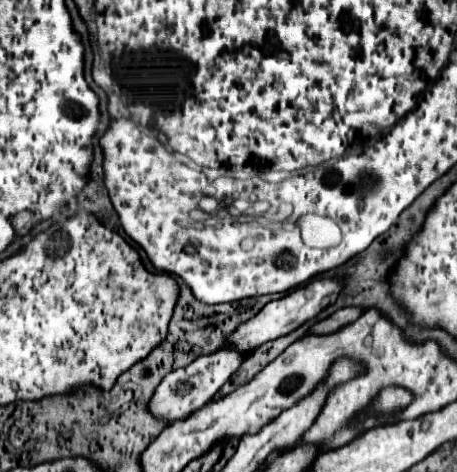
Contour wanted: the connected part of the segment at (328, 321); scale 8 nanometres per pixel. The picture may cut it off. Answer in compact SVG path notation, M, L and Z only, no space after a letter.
M353 306L339 308L335 314L331 314L331 316L327 316L325 320L313 324L313 328L311 328L309 332L311 332L311 334L329 334L329 332L335 332L335 330L347 326L349 322L353 322L353 320L355 320L357 316L361 316L361 314L363 314L363 312L357 310L357 306L355 306L355 308L353 308Z

